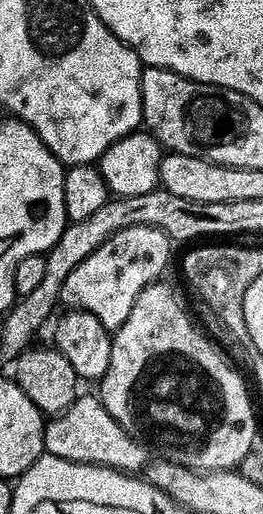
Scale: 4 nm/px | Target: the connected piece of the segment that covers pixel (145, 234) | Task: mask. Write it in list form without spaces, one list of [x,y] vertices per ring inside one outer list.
[[[148,224],[118,230],[109,240],[102,242],[102,246],[94,250],[94,254],[90,254],[81,264],[74,266],[74,270],[70,270],[62,289],[63,303],[68,303],[68,306],[85,308],[90,314],[94,314],[98,322],[102,322],[102,326],[106,329],[120,328],[122,322],[126,322],[138,294],[142,294],[144,288],[149,284],[157,283],[163,277],[160,275],[163,274],[164,267],[168,264],[168,255],[171,254],[172,247],[174,247],[173,241],[165,232],[151,228]]]

